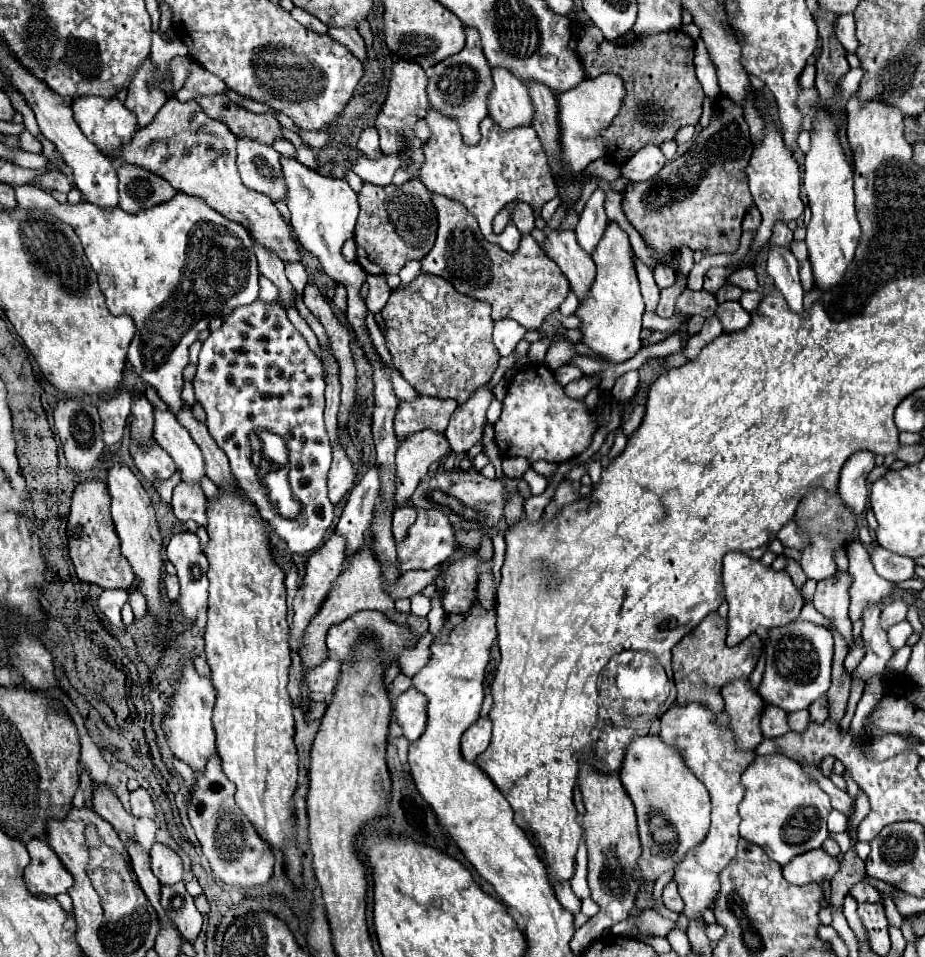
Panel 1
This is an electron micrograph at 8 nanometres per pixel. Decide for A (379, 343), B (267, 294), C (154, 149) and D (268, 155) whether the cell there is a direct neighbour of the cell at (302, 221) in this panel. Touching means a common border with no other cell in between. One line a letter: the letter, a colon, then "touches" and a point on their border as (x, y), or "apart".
A: touches (366, 325)
B: apart
C: touches (295, 239)
D: touches (282, 177)

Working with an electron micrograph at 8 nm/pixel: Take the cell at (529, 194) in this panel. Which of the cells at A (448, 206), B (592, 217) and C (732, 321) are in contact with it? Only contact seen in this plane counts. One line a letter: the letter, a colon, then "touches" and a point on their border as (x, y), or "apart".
A: touches (478, 224)
B: apart
C: apart

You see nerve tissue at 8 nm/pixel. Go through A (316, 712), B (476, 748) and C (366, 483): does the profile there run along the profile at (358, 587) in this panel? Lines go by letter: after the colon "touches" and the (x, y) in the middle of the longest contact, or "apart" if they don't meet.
A: touches (308, 708)
B: apart
C: touches (361, 546)

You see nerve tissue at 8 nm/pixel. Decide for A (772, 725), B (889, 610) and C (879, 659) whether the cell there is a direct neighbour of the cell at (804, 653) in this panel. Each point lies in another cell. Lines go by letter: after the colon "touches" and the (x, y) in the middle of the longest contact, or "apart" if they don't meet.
A: touches (777, 706)
B: apart
C: apart

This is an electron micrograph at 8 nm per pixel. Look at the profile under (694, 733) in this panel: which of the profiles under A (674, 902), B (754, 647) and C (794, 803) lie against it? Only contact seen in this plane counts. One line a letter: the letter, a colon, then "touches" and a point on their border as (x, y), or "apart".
A: touches (679, 893)
B: touches (700, 704)
C: touches (742, 797)

